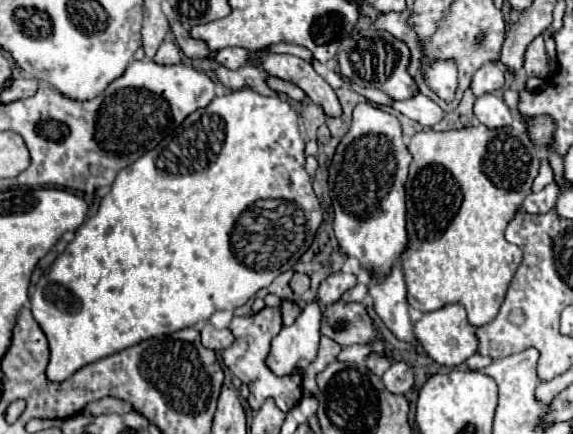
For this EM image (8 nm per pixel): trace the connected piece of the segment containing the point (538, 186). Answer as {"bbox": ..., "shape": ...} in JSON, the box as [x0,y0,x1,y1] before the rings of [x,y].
{"bbox":[533,159,554,191],"shape":[[[543,159],[543,161],[541,161],[539,175],[537,175],[537,179],[533,181],[533,191],[541,191],[547,183],[552,182],[554,182],[553,170],[550,167],[548,159]]]}

